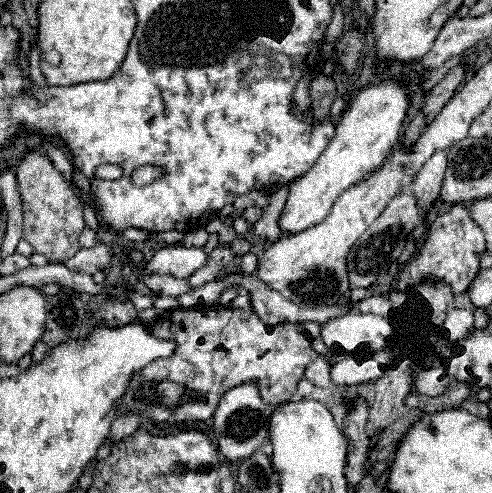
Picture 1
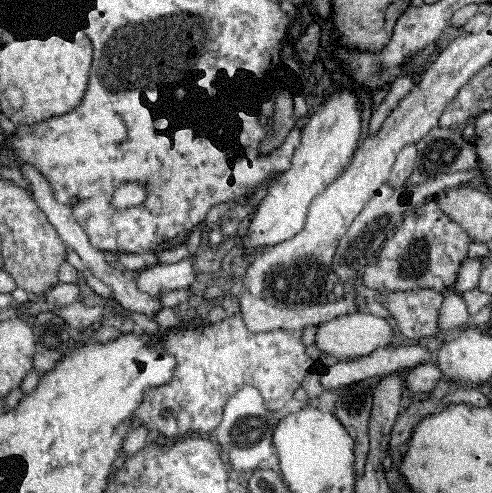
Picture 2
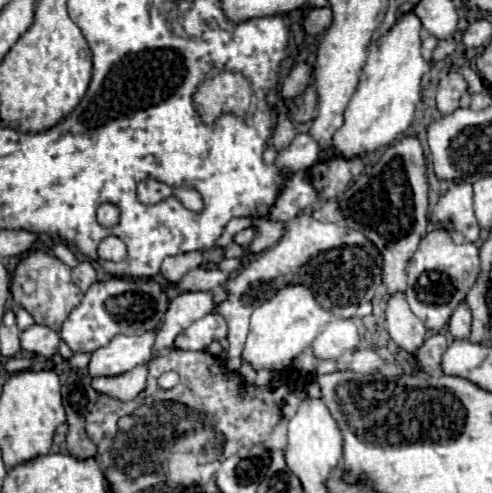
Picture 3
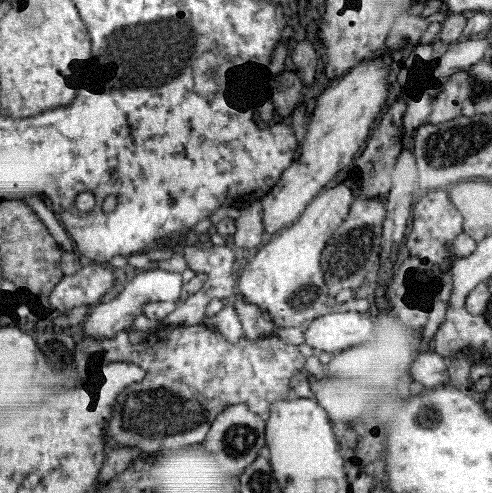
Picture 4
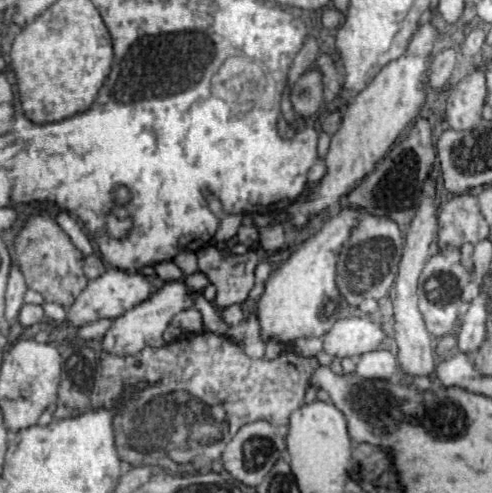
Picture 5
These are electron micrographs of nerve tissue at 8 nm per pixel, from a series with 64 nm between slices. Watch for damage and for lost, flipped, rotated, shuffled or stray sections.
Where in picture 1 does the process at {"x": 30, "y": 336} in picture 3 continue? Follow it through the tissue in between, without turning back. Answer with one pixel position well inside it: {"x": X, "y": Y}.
{"x": 14, "y": 263}

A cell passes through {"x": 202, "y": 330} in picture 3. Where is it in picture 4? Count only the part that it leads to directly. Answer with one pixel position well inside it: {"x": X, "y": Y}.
{"x": 159, "y": 311}

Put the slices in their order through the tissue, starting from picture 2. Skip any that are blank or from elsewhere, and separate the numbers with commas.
2, 1, 4, 5, 3

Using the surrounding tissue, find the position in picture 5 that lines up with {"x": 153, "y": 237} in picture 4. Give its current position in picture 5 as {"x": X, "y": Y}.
{"x": 176, "y": 246}

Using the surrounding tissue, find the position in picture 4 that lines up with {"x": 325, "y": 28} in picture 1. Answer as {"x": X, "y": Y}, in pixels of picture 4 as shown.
{"x": 280, "y": 34}

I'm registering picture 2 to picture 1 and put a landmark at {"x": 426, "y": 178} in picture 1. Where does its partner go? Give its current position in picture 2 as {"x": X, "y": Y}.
{"x": 397, "y": 171}

